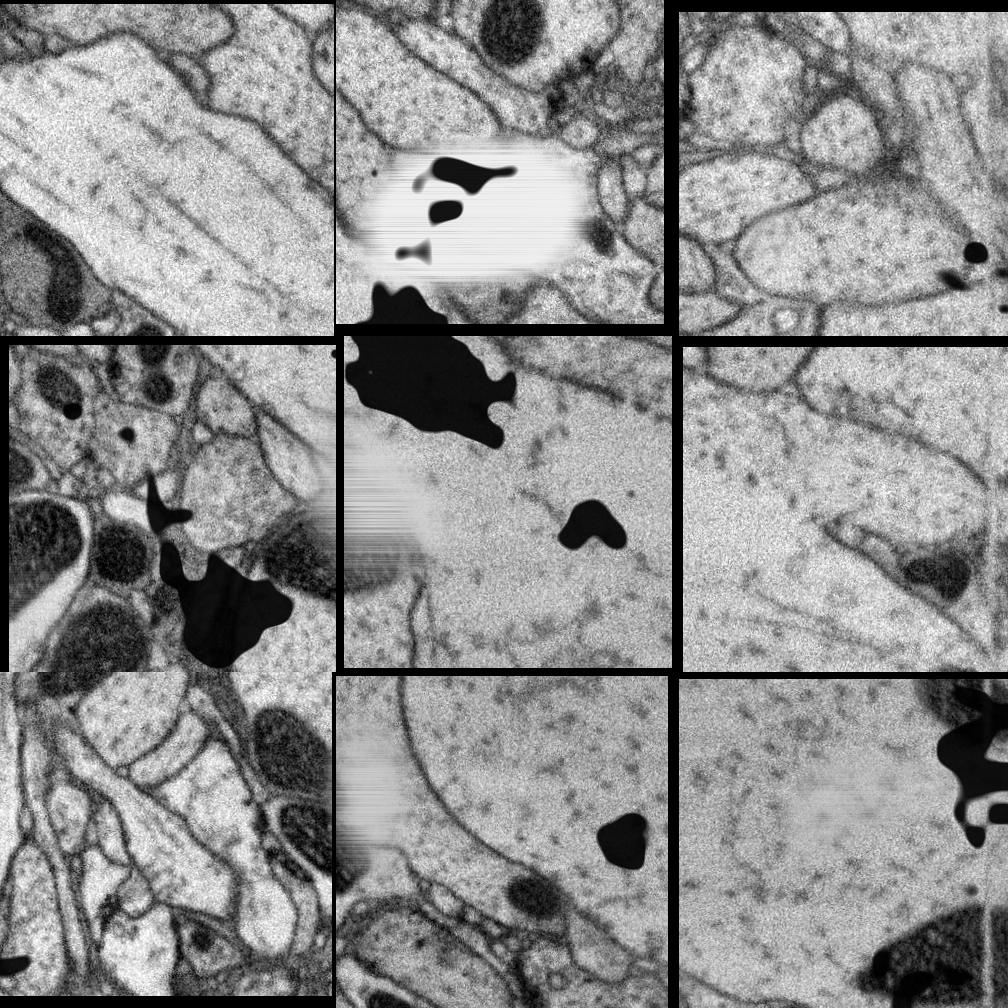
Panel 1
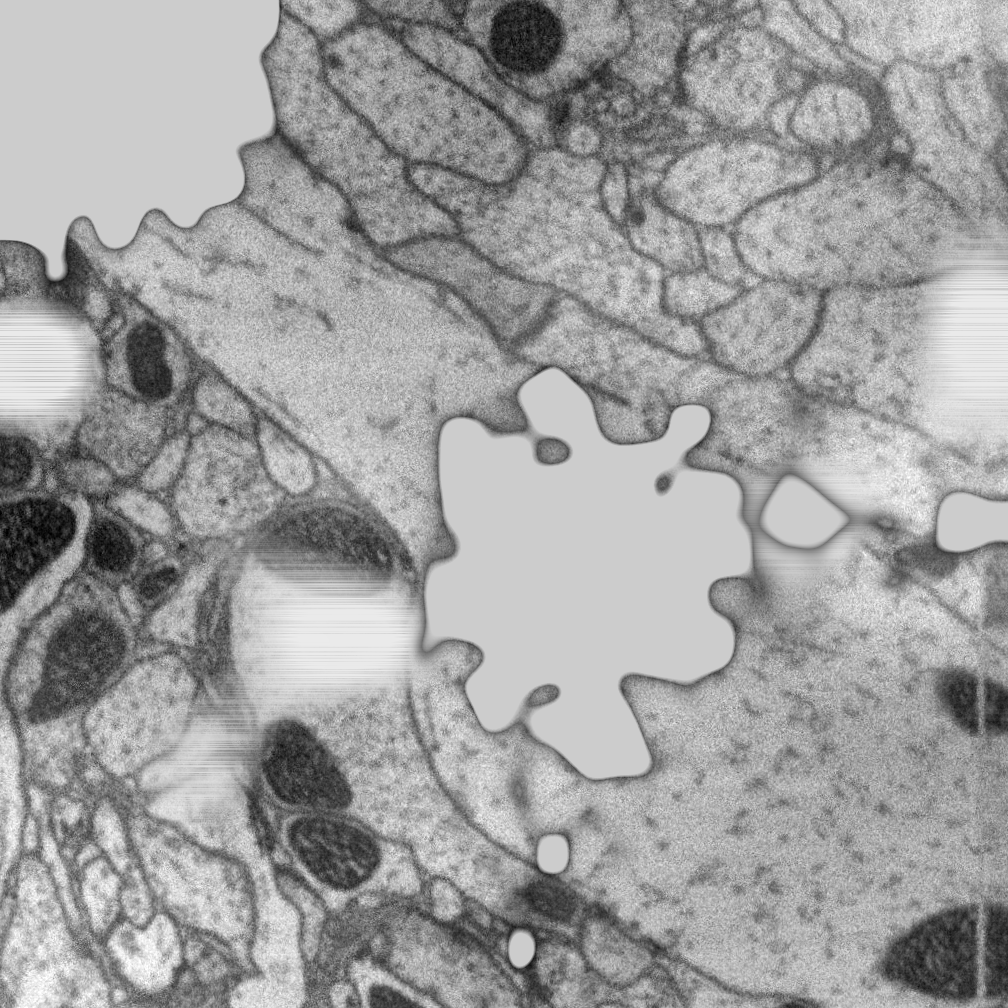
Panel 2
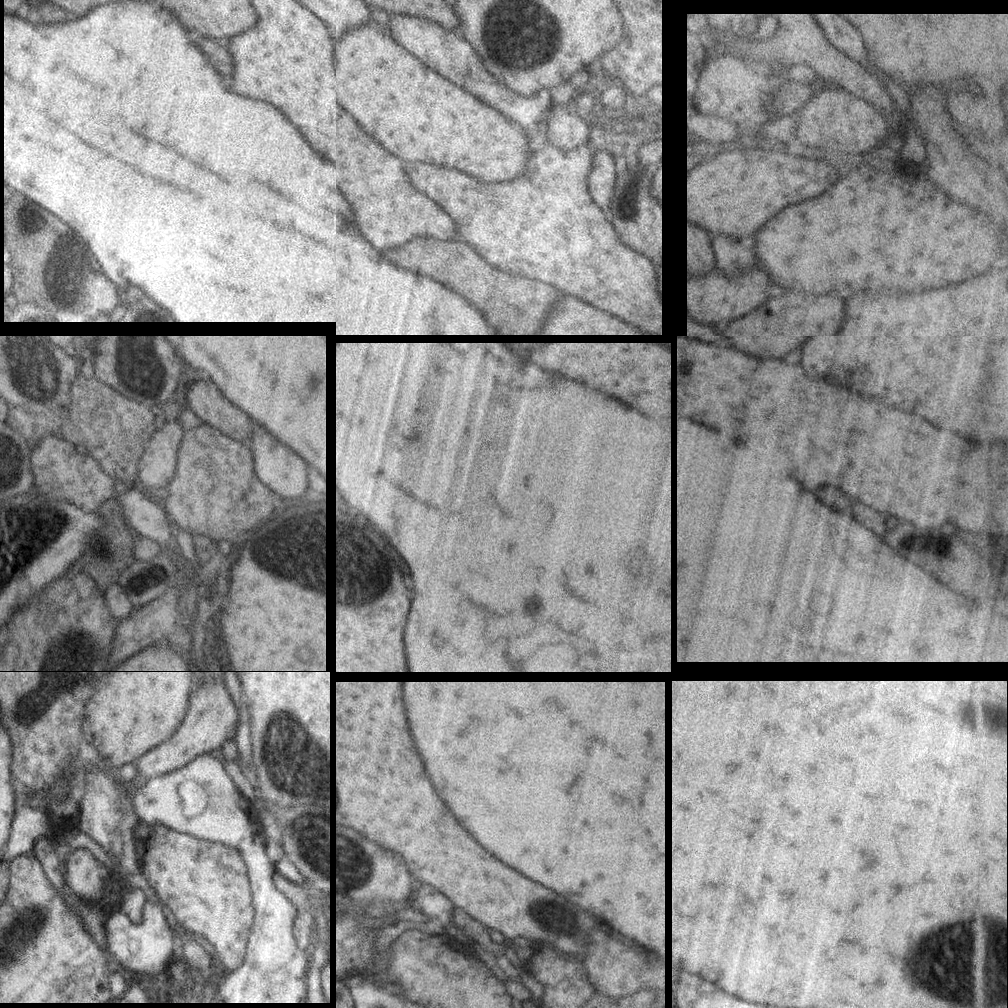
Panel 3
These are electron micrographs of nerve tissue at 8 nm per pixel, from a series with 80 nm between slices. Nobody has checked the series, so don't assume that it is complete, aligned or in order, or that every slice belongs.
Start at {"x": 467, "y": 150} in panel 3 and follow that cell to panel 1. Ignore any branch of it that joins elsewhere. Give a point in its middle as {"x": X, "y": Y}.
{"x": 405, "y": 103}

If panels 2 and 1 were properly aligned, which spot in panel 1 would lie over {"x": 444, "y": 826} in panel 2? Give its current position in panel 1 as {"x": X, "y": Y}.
{"x": 439, "y": 829}

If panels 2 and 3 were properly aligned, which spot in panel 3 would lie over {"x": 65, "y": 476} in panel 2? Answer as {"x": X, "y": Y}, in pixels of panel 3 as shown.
{"x": 55, "y": 475}

